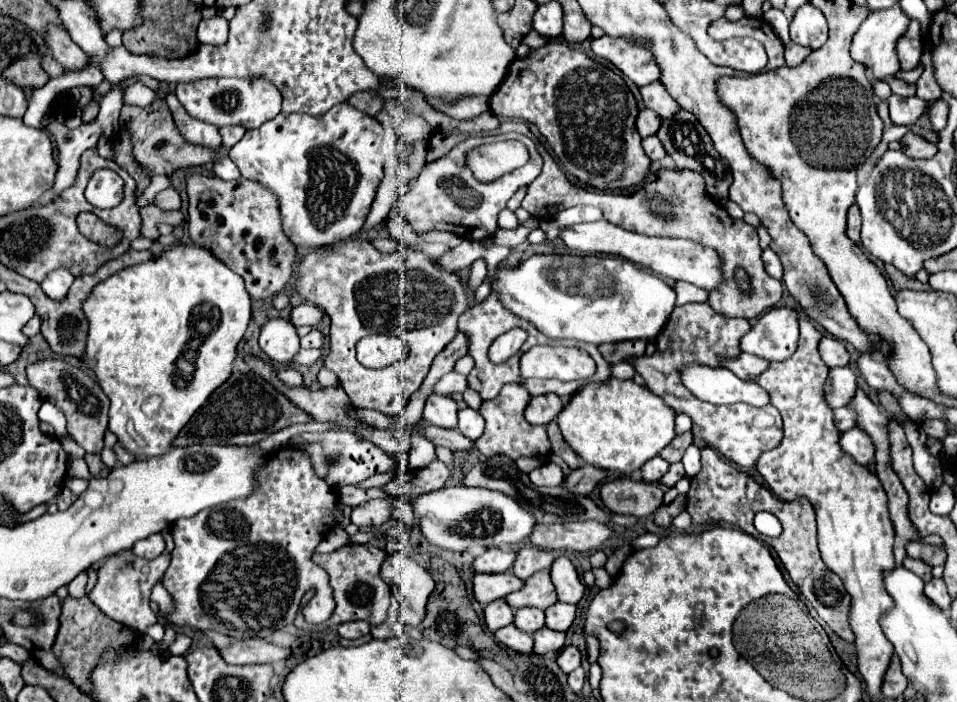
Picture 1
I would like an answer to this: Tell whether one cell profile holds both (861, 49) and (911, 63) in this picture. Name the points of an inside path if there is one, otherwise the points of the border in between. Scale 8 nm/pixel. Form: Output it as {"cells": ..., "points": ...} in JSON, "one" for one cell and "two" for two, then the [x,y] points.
{"cells":"two","points":[[901,69],[897,57],[896,46],[898,40],[902,38],[902,36],[904,36],[904,34],[908,31],[911,19]]}

